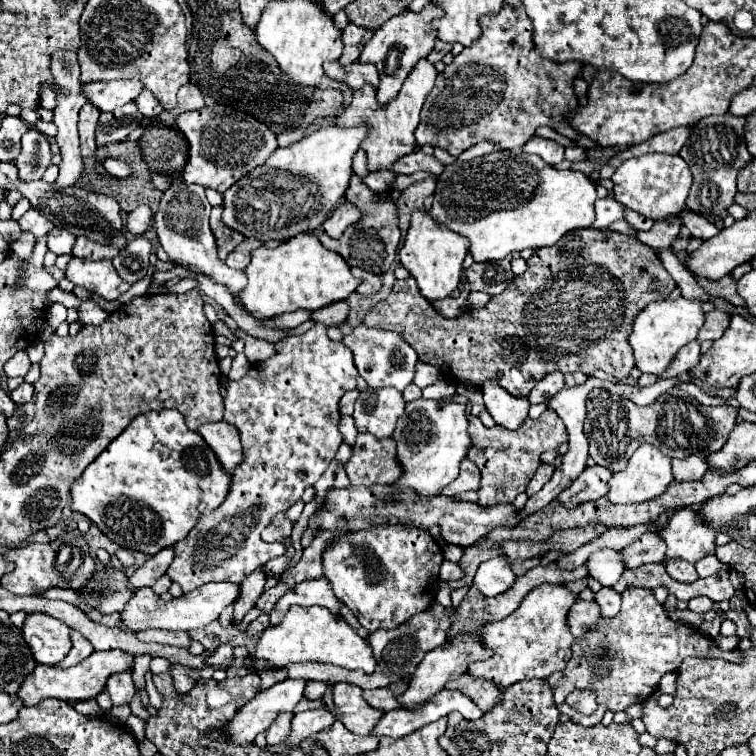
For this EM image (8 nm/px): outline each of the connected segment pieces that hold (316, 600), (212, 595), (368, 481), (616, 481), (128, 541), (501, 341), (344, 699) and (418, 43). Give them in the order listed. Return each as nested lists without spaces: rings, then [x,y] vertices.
[[[326,579],[302,581],[294,589],[290,589],[284,597],[278,599],[274,609],[270,611],[270,623],[278,625],[292,605],[322,605],[334,615],[338,615],[342,609],[342,603],[338,601],[338,597],[334,597],[332,585]]]
[[[206,583],[200,589],[180,595],[168,603],[164,603],[153,589],[144,587],[132,595],[132,599],[126,603],[126,607],[120,611],[120,629],[124,631],[144,631],[144,629],[180,629],[180,631],[190,631],[190,629],[200,629],[206,627],[208,623],[216,621],[218,615],[222,613],[224,607],[232,605],[238,597],[238,585],[230,583]]]
[[[360,433],[354,453],[346,463],[346,475],[352,485],[386,485],[390,473],[396,473],[396,445],[392,439],[376,439],[372,433]]]
[[[642,445],[628,461],[628,467],[620,473],[614,473],[612,479],[608,481],[608,501],[610,503],[622,503],[622,505],[632,505],[632,503],[642,503],[648,499],[654,499],[662,495],[668,485],[674,481],[672,477],[672,459],[662,455],[654,445]]]
[[[150,411],[138,415],[120,433],[120,437],[98,455],[98,461],[86,467],[82,477],[74,481],[70,489],[72,509],[86,515],[110,541],[118,543],[120,547],[156,555],[160,549],[182,541],[198,523],[202,511],[216,509],[226,499],[230,479],[232,477],[222,469],[204,439],[186,427],[180,411]]]
[[[592,227],[576,229],[574,233],[566,233],[556,245],[536,249],[528,259],[526,273],[516,277],[504,293],[492,297],[482,309],[466,309],[460,317],[444,319],[418,293],[416,281],[410,277],[406,281],[396,281],[390,297],[378,303],[374,311],[366,315],[364,323],[368,327],[402,333],[402,339],[410,341],[418,359],[434,365],[444,379],[456,383],[468,381],[478,387],[486,379],[494,379],[508,393],[526,397],[534,383],[554,371],[582,371],[586,375],[604,371],[616,379],[626,379],[634,367],[634,355],[628,343],[634,317],[646,309],[648,303],[668,299],[674,287],[674,279],[666,273],[660,257],[654,255],[650,247],[638,243],[630,235]]]
[[[336,683],[332,689],[332,701],[336,711],[340,713],[340,721],[354,735],[370,735],[372,727],[384,715],[362,699],[362,689],[356,685]]]
[[[428,3],[420,13],[412,13],[412,11],[404,11],[392,19],[388,19],[374,35],[372,39],[364,45],[358,61],[360,63],[372,63],[376,65],[378,73],[380,73],[380,87],[378,87],[378,103],[380,105],[388,105],[400,91],[404,79],[408,77],[408,73],[414,69],[414,65],[424,59],[432,49],[434,49],[434,41],[436,41],[436,33],[428,27],[430,21],[434,17],[442,17],[442,9],[434,7],[432,3]]]

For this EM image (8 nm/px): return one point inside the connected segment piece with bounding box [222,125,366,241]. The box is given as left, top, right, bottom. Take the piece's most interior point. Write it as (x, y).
(254, 209)

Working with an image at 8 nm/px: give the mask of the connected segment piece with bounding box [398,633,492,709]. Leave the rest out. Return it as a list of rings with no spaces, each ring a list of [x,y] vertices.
[[[478,633],[474,637],[458,637],[454,639],[454,645],[442,645],[432,649],[430,653],[426,653],[426,657],[422,659],[422,663],[418,665],[408,689],[398,697],[398,703],[402,709],[416,709],[422,707],[430,697],[434,697],[436,693],[440,693],[448,681],[456,679],[458,675],[466,673],[468,665],[474,661],[484,661],[492,655],[490,649],[486,649],[478,637]]]

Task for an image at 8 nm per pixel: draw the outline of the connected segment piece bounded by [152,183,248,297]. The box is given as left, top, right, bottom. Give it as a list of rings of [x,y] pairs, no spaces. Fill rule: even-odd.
[[[174,183],[170,189],[164,191],[158,211],[154,213],[152,219],[152,229],[158,235],[158,241],[162,245],[162,249],[170,255],[170,259],[176,265],[194,265],[198,267],[202,273],[208,273],[208,277],[216,283],[224,283],[230,293],[236,297],[244,285],[246,285],[246,273],[244,271],[234,271],[230,267],[226,267],[216,253],[216,239],[210,231],[208,219],[210,219],[210,203],[204,195],[204,187],[200,185],[186,185],[186,183]]]

